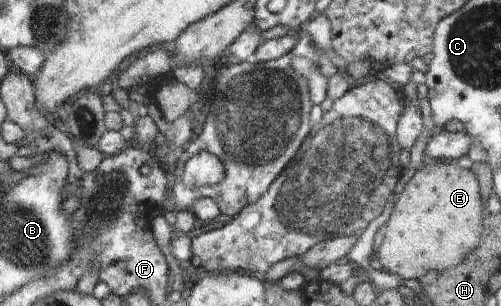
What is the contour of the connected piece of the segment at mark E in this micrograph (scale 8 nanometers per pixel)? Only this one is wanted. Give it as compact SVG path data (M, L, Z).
M450 162L424 164L395 200L383 227L384 239L375 265L403 279L421 279L432 271L457 267L480 244L482 198L474 171Z

